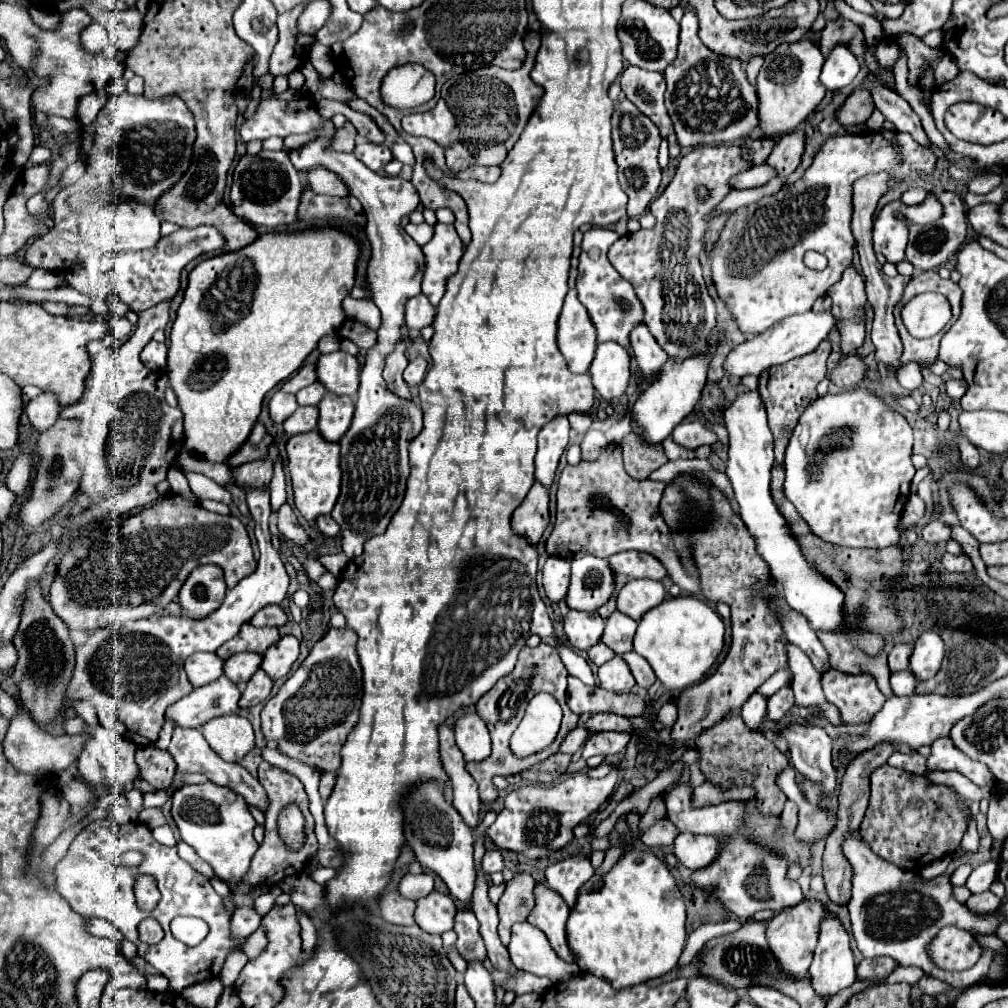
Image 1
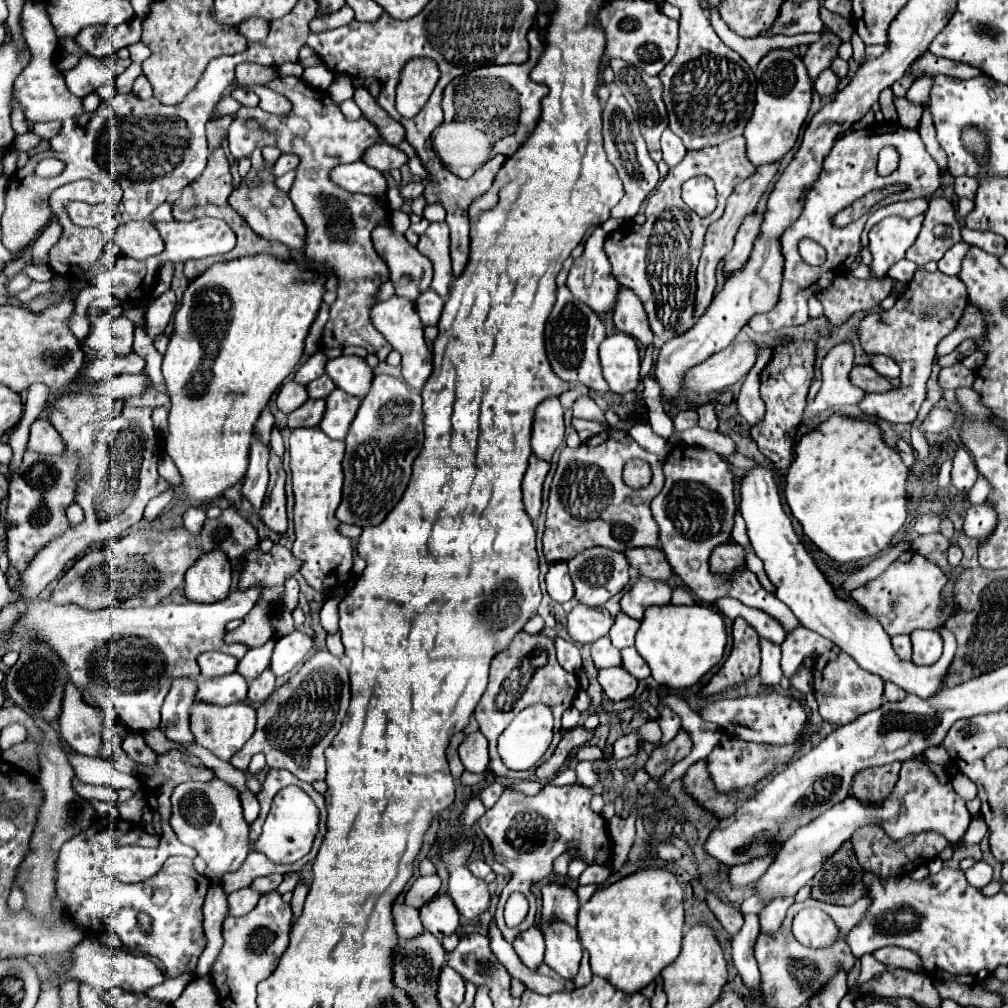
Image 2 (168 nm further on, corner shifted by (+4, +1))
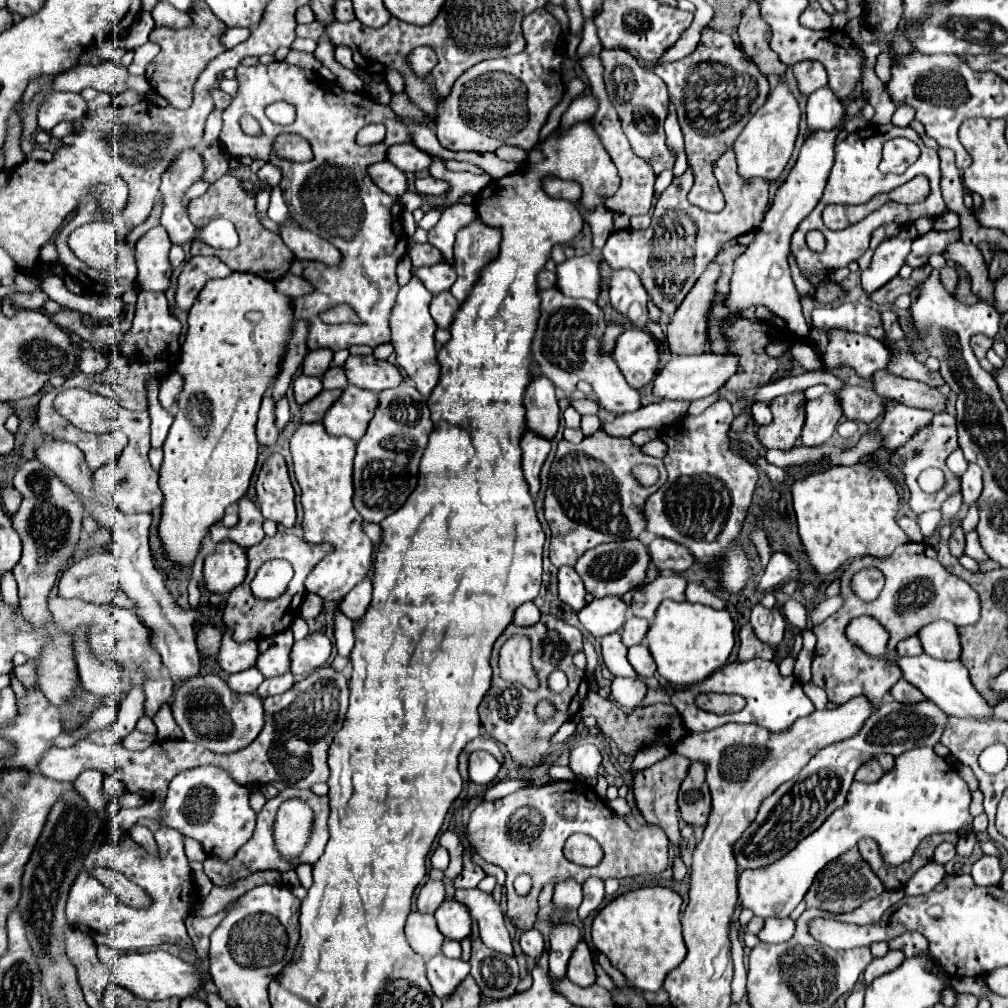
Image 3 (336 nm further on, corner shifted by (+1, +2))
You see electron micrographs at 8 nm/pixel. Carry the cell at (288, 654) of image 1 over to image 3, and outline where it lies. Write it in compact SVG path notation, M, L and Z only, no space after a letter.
M322 632L308 634L306 638L296 640L292 646L290 672L308 674L308 672L324 666L330 658L330 650L332 650L332 644Z

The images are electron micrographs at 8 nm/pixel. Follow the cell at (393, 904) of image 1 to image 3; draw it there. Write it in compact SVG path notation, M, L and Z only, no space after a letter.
M410 912L404 932L406 932L408 944L412 946L412 950L416 950L416 954L420 954L420 956L440 954L440 946L444 942L444 936L436 928L432 914Z

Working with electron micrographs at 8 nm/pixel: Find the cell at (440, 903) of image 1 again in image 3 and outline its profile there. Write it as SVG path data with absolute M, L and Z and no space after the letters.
M444 900L440 908L434 912L438 930L450 940L464 940L472 932L472 918L468 908L464 908L456 900Z

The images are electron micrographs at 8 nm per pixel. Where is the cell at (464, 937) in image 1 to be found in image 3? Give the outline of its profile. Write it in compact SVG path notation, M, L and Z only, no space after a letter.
M474 938L470 966L472 966L470 974L486 998L500 1000L516 994L516 986L520 978L514 956L500 954L484 946L480 938Z

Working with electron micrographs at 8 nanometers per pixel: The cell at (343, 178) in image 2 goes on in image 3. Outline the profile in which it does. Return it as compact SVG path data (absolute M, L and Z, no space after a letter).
M378 162L368 166L368 176L374 180L374 184L384 190L390 196L402 196L408 190L408 182L404 172L400 172L394 164L390 162Z

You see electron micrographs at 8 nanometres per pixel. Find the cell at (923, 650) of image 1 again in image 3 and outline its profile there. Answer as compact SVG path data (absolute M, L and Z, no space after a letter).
M932 622L918 632L922 648L932 658L956 660L960 658L960 640L952 622Z

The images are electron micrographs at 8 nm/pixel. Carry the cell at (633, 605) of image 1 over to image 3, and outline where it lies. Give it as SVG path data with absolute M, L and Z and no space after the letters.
M680 574L658 576L650 584L644 584L642 588L638 588L634 592L630 608L632 608L634 616L646 618L650 622L654 616L644 616L644 614L654 614L658 604L666 598L678 600L678 602L684 600L684 590L686 590L686 578L684 576L680 576Z

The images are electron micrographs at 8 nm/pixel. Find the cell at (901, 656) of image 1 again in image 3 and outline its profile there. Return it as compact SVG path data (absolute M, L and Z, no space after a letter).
M910 636L906 640L902 640L898 646L896 646L898 654L902 656L920 656L922 654L922 644L918 640L918 636Z

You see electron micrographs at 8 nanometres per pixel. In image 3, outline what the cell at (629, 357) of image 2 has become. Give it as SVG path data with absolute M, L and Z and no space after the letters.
M628 328L624 334L620 334L620 338L616 338L612 358L624 374L626 382L638 390L646 386L656 374L658 344L654 338L650 338L648 332Z

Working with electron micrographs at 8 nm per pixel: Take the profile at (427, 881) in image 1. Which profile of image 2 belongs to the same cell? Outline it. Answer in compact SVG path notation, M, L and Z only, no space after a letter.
M431 875L431 877L419 877L413 887L407 891L405 895L405 903L419 909L425 903L429 903L441 889L441 879L439 875Z

